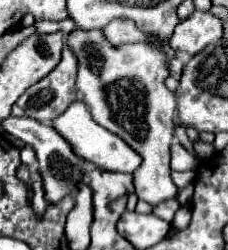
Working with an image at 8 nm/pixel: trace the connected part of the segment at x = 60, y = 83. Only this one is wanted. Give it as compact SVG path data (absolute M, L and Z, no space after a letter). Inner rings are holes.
M64 45L62 61L54 71L28 87L16 105L22 107L28 117L38 119L40 123L48 123L50 119L58 117L70 103L78 99L75 87L77 68L78 59L74 59L74 53L68 49L68 45Z

